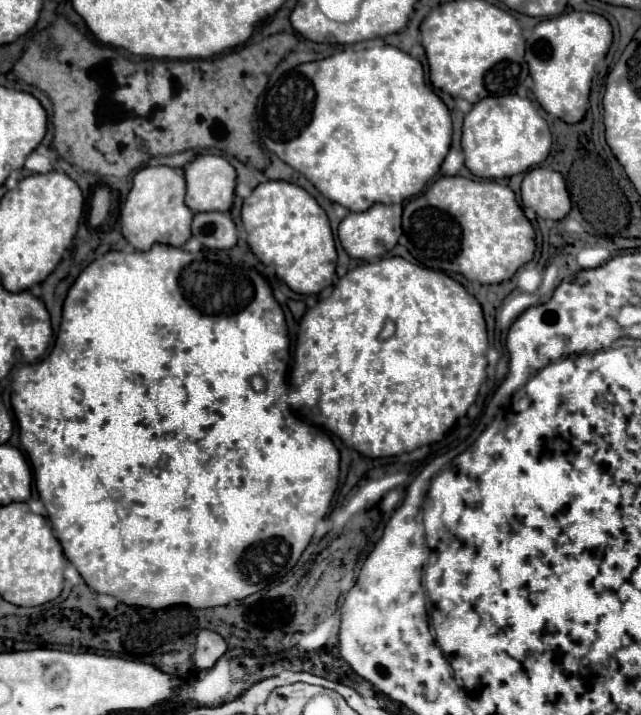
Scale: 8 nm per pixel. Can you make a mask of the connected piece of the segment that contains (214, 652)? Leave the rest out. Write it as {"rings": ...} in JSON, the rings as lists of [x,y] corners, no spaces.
{"rings":[[[200,631],[198,641],[196,641],[196,653],[194,653],[194,663],[198,669],[210,669],[224,653],[228,645],[226,641],[214,633],[214,631]]]}

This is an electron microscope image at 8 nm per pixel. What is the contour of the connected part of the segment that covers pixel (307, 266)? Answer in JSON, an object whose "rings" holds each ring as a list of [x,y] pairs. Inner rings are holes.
{"rings":[[[266,181],[244,199],[240,216],[252,253],[264,265],[272,265],[294,293],[318,295],[332,285],[336,271],[334,237],[324,209],[310,193],[288,181]]]}

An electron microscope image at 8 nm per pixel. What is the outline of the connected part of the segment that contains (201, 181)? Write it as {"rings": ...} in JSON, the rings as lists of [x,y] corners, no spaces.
{"rings":[[[201,154],[184,167],[186,205],[194,213],[230,211],[236,171],[222,155]]]}

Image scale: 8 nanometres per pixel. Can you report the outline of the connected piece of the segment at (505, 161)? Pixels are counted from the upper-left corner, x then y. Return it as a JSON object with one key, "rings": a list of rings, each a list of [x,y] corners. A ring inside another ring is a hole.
{"rings":[[[518,95],[486,97],[474,103],[472,111],[464,117],[462,125],[462,151],[466,167],[482,179],[506,179],[516,173],[540,165],[552,145],[548,123],[542,119],[530,99]]]}

